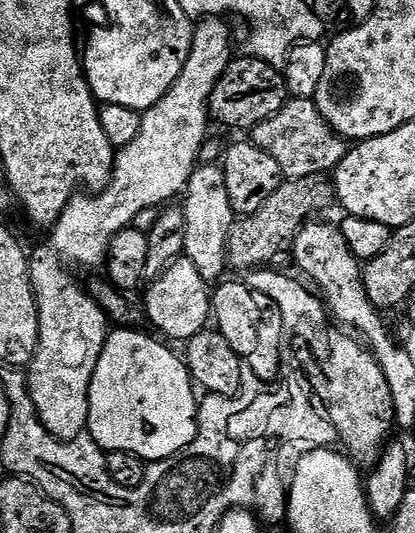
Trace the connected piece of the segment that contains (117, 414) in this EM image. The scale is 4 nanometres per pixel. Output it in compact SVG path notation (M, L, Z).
M114 328L107 333L106 343L100 352L96 372L92 376L90 389L90 411L88 412L88 434L103 451L135 454L147 463L161 462L179 454L198 435L199 399L194 399L195 383L185 361L169 350L165 341L149 338L138 328Z

